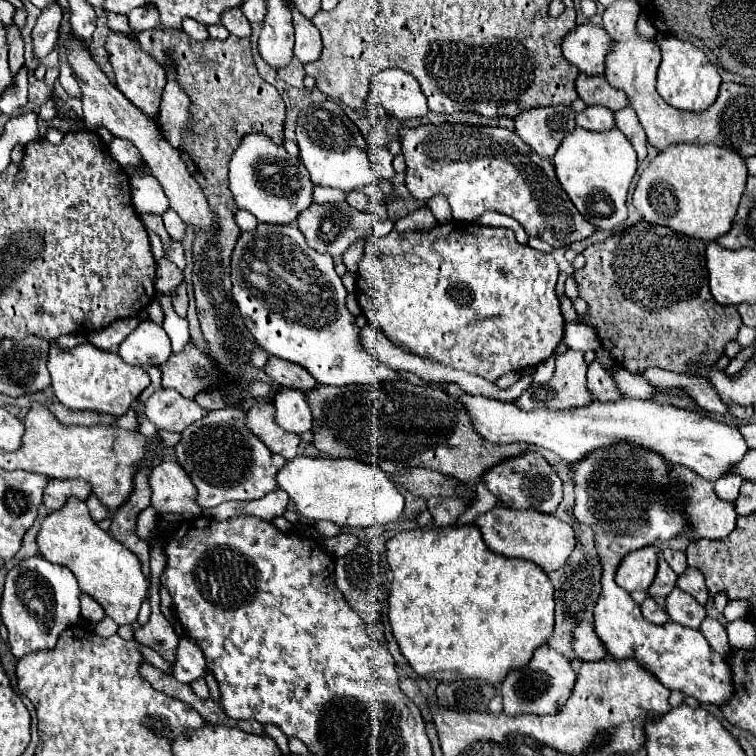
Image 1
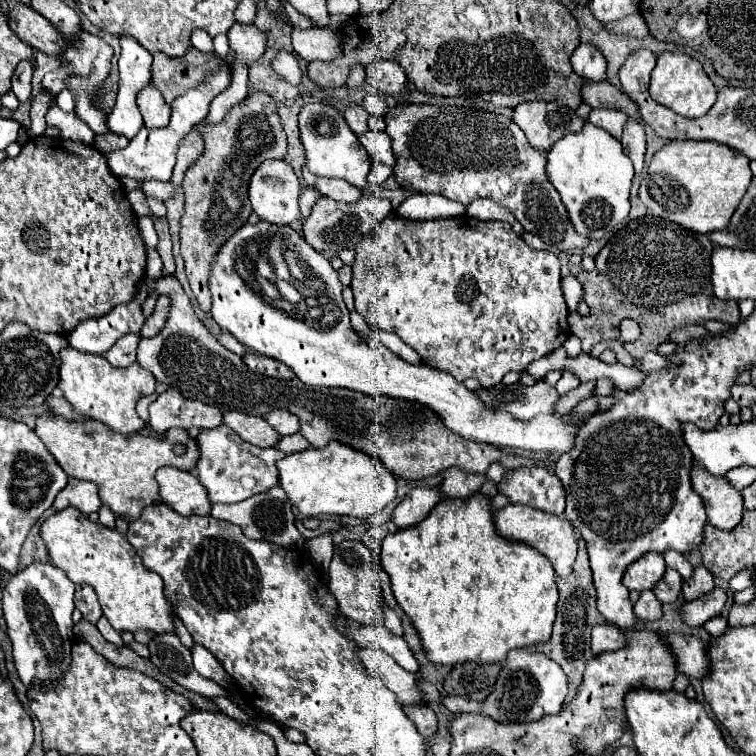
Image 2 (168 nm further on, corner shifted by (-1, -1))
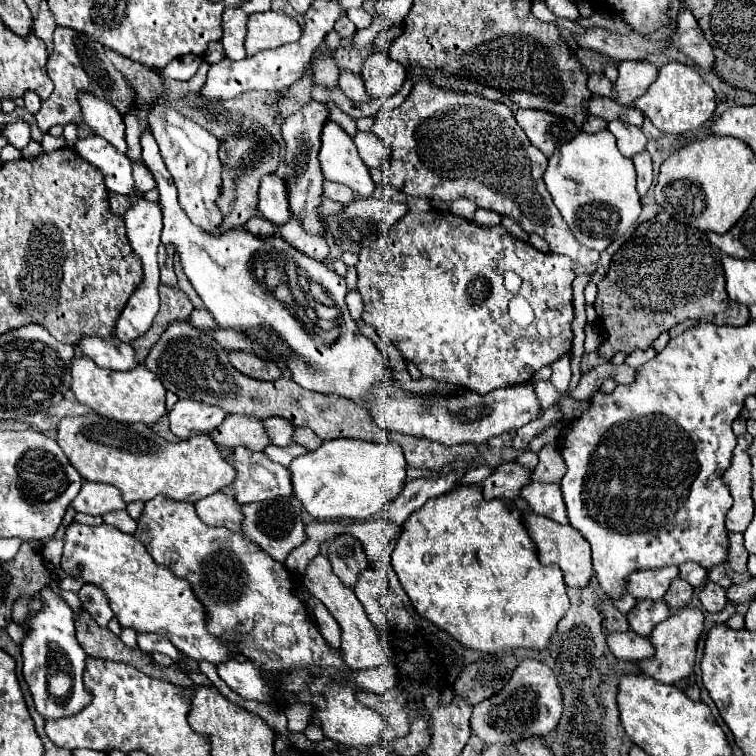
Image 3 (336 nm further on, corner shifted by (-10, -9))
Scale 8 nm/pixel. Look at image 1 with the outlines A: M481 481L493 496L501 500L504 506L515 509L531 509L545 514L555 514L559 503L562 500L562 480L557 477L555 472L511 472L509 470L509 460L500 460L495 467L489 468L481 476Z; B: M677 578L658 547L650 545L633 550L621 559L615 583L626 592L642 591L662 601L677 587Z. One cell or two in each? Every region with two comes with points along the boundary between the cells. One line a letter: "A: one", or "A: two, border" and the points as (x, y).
A: one
B: two, border (659, 552), (657, 554), (656, 572), (646, 592)

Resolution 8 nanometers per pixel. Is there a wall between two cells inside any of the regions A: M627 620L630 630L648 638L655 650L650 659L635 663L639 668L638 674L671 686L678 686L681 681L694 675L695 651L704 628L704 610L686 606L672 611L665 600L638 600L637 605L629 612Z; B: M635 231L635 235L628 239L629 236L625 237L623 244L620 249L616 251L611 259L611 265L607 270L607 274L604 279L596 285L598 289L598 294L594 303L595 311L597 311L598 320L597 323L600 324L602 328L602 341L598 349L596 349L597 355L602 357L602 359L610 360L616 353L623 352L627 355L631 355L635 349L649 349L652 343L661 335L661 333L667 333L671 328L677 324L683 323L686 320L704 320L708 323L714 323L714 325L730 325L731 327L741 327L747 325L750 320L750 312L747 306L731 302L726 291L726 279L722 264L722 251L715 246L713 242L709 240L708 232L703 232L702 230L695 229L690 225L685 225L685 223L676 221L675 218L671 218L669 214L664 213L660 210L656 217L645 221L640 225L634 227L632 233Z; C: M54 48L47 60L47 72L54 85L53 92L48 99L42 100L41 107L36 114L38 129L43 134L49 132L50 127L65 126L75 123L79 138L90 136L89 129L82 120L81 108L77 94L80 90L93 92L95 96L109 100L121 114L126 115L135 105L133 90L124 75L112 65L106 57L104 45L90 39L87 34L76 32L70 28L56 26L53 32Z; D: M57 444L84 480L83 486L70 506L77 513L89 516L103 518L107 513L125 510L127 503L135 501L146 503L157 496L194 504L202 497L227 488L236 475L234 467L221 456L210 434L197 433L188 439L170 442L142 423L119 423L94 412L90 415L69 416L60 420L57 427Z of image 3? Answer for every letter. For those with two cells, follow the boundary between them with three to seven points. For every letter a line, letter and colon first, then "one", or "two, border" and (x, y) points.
A: two, border (673, 611), (659, 623), (647, 637)
B: one
C: one
D: two, border (84, 481), (111, 484), (121, 493), (121, 498), (126, 503)

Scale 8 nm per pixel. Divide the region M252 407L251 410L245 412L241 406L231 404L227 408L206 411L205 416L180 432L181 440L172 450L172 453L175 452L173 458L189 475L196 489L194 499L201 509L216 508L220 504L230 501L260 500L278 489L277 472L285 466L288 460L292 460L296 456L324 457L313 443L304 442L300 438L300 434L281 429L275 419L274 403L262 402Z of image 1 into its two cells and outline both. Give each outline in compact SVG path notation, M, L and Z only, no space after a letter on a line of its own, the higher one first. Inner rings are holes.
M262 402L252 407L246 412L246 424L273 454L281 455L287 461L296 456L324 457L313 443L304 442L300 434L281 429L275 419L274 403Z
M230 405L230 407L206 411L205 416L187 426L180 432L181 440L175 445L175 459L185 473L189 475L196 489L196 503L201 509L212 509L230 501L252 501L260 500L269 493L278 489L277 472L285 466L287 459L278 454L273 454L262 440L259 440L246 424L246 412L241 406Z

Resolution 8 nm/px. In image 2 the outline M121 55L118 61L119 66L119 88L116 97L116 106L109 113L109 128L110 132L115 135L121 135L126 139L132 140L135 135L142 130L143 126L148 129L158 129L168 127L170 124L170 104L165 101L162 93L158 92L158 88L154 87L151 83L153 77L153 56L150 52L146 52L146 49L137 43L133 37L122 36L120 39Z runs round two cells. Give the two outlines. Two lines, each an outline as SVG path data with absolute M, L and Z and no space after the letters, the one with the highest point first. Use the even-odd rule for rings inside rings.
M122 36L120 39L121 55L118 61L119 66L119 88L116 97L116 106L109 113L110 132L121 135L132 140L144 126L142 114L137 104L138 92L150 84L153 77L153 56L150 52L137 43L133 37Z
M154 84L146 85L146 88L138 92L137 104L142 114L144 126L148 129L158 129L168 127L170 124L170 104L165 101L162 93Z

